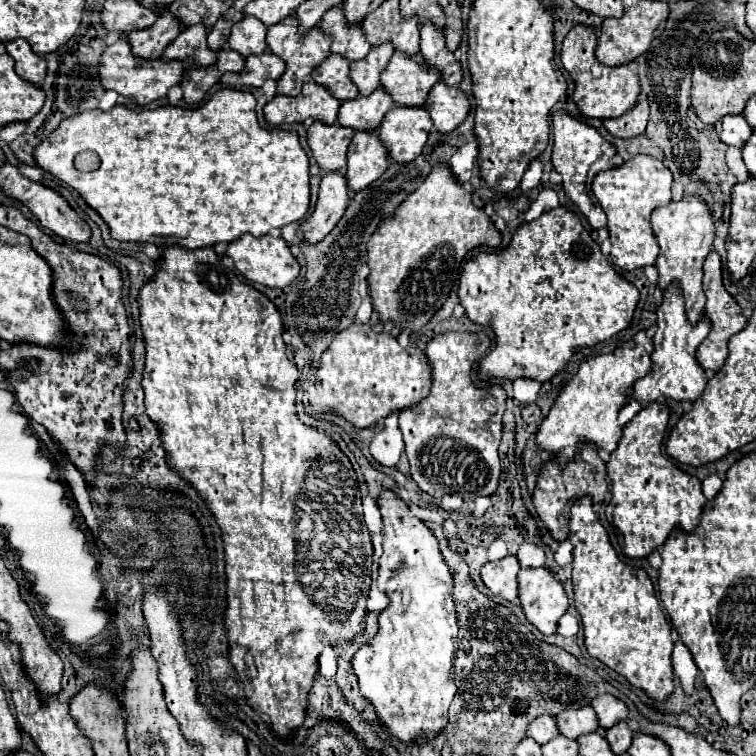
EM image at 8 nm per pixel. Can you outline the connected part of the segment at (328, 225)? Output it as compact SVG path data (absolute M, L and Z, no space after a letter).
M340 171L324 173L324 177L320 181L316 209L300 229L302 237L310 243L322 241L334 229L334 225L340 221L348 203L350 203L350 195L348 195L344 173L340 173Z

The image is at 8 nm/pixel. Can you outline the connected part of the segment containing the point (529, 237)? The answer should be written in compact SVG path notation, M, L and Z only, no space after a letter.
M556 207L530 223L522 223L506 249L476 253L464 265L458 297L472 321L492 325L496 333L494 349L484 357L484 361L480 361L480 377L484 381L492 377L528 377L544 383L570 361L576 349L592 347L624 331L634 315L640 291L628 283L612 267L612 263L608 263L600 251L600 245L582 227L580 219L564 207Z

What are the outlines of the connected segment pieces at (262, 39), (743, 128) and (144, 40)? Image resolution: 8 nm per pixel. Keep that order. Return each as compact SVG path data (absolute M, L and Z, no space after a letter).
M246 15L240 23L234 25L228 45L230 45L230 49L238 51L242 57L264 53L268 49L266 25L262 21L258 21L254 15Z
M726 115L722 119L722 133L720 133L720 139L726 143L726 145L736 145L736 147L742 147L748 137L752 135L752 127L748 125L746 117L744 115Z
M164 9L158 21L148 29L134 29L128 35L128 41L134 49L134 55L144 59L160 59L164 49L178 37L182 23L168 9Z

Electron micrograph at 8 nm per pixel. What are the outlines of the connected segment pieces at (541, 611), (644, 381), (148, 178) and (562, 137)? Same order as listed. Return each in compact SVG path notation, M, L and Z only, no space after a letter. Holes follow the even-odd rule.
M520 569L520 603L528 621L544 635L558 629L558 619L568 611L568 597L560 581L546 569Z
M672 281L662 291L662 303L656 315L658 315L658 331L654 335L654 353L652 353L654 371L652 375L642 377L634 385L632 397L638 401L656 401L664 395L666 399L672 397L676 401L694 401L702 395L706 381L708 381L702 365L696 359L696 349L710 333L710 319L700 317L698 323L688 321L688 315L684 309L684 295L682 295L682 287L678 285L678 281Z
M224 87L204 105L194 109L164 105L158 109L136 111L128 105L116 105L110 111L86 111L62 121L62 125L34 149L34 157L42 169L58 175L60 181L76 189L84 201L100 213L114 239L144 241L158 247L176 243L190 249L214 247L228 241L230 247L226 255L232 257L236 269L248 281L282 289L300 275L300 263L282 237L266 233L270 227L284 227L306 217L310 209L310 165L298 133L264 129L258 123L254 109L256 99L250 91ZM80 151L98 153L102 161L100 167L90 173L78 171L74 167L74 157Z
M556 111L552 115L552 127L554 127L554 149L552 149L552 165L562 175L562 185L566 195L578 205L578 209L586 215L588 223L594 229L600 229L606 225L606 215L598 201L592 201L592 179L596 173L612 169L612 157L616 155L616 147L606 141L592 125L580 121L578 117L572 117L568 111Z

